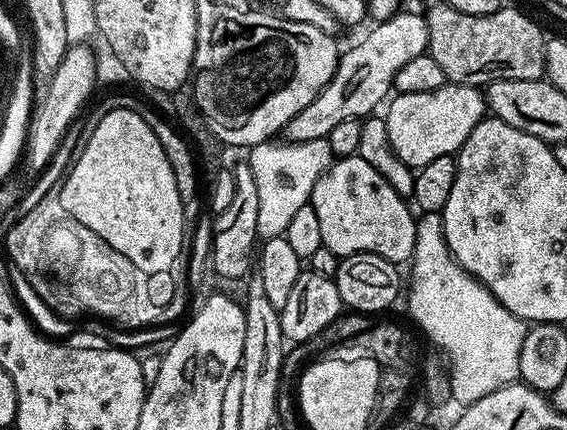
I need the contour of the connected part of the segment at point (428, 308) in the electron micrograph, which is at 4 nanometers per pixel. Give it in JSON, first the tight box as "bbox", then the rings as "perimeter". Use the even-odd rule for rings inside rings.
{"bbox":[410,212,528,404],"perimeter":[[[438,212],[423,213],[416,221],[416,244],[410,269],[410,314],[414,322],[435,342],[437,349],[448,359],[452,392],[455,403],[469,404],[519,381],[520,350],[528,329],[527,323],[512,316],[479,284],[467,270],[454,259],[444,236],[442,215]]]}

